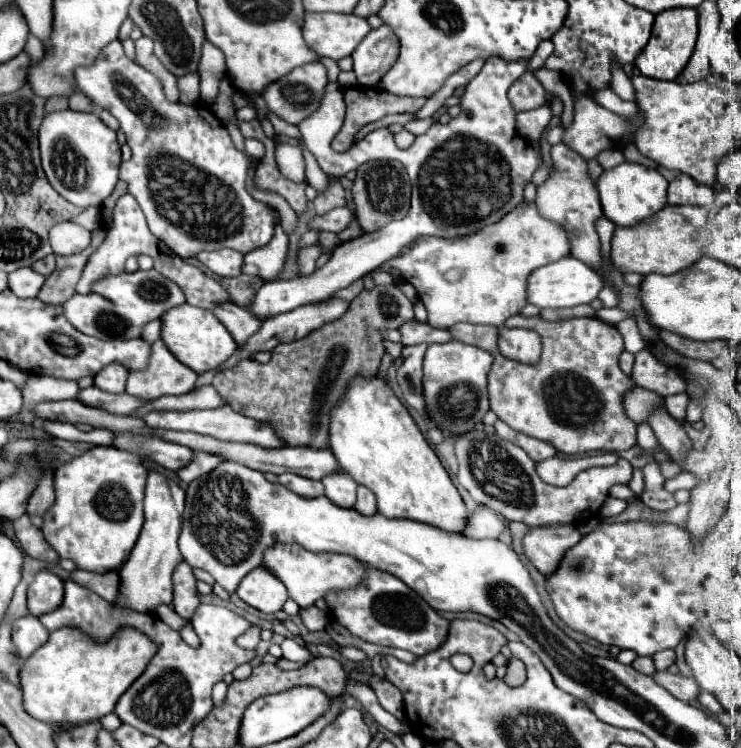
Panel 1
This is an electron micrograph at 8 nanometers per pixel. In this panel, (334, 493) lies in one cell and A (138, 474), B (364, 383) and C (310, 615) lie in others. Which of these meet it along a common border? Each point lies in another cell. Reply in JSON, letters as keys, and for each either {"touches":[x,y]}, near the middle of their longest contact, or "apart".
{"A":"apart","B":{"touches":[350,476]},"C":"apart"}

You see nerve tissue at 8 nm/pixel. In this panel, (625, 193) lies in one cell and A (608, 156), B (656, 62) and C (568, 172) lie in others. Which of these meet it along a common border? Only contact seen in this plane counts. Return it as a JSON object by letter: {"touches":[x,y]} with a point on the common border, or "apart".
{"A":{"touches":[615,166]},"B":"apart","C":{"touches":[598,198]}}

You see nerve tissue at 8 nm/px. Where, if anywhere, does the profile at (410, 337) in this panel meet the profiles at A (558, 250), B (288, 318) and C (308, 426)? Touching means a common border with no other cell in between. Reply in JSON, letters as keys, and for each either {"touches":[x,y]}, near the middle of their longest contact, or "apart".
{"A":{"touches":[436,327]},"B":"apart","C":{"touches":[405,322]}}

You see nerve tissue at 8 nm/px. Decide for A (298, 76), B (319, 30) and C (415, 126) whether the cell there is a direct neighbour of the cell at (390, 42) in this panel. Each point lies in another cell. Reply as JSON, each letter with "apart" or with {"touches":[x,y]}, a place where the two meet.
{"A":"apart","B":{"touches":[360,42]},"C":"apart"}

